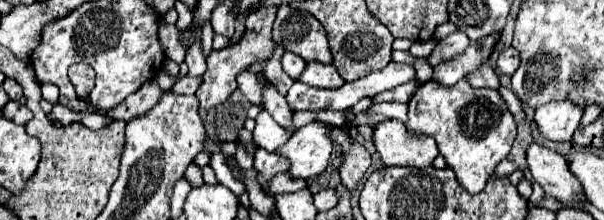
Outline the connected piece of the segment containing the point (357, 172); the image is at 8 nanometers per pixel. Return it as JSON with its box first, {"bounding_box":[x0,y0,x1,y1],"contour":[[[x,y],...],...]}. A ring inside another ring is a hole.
{"bounding_box":[333,127,371,193],"contour":[[[335,127],[335,131],[333,131],[333,141],[339,143],[345,153],[345,163],[339,169],[341,183],[349,189],[349,193],[353,193],[359,187],[365,171],[371,165],[371,155],[357,141],[349,141],[349,137],[339,127]]]}

